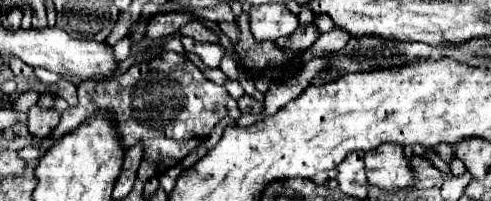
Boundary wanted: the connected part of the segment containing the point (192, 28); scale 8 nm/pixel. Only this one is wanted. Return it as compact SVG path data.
M188 23L188 25L182 27L182 33L184 33L184 35L192 35L192 37L196 37L198 41L206 41L204 31L206 31L206 29L204 29L202 23Z

